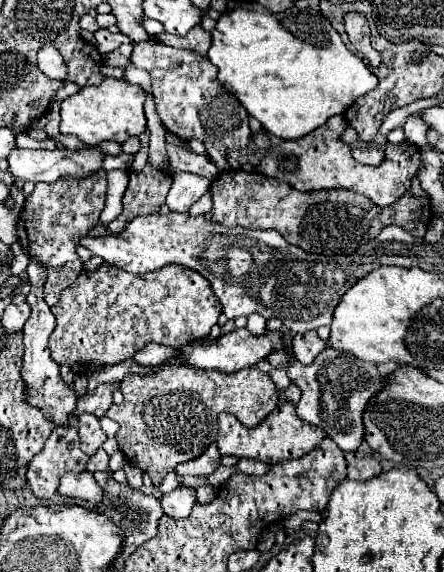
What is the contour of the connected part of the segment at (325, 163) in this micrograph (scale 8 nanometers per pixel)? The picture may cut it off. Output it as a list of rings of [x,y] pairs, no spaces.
[[[340,114],[332,116],[324,126],[310,132],[308,136],[298,140],[286,140],[268,148],[260,156],[258,170],[270,178],[290,184],[292,188],[300,192],[348,188],[366,196],[376,206],[390,206],[408,190],[410,178],[420,170],[418,150],[408,140],[404,140],[404,144],[398,144],[398,146],[387,142],[384,161],[380,166],[370,168],[370,166],[358,164],[350,154],[350,146],[342,142],[342,132],[346,130],[346,126],[348,122],[344,116]]]

